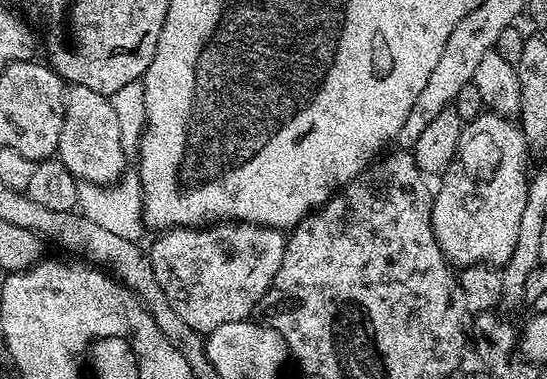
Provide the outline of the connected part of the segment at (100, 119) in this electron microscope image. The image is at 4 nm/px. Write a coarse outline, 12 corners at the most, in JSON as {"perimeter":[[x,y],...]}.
{"perimeter":[[69,85],[56,154],[81,183],[121,181],[111,101]]}

